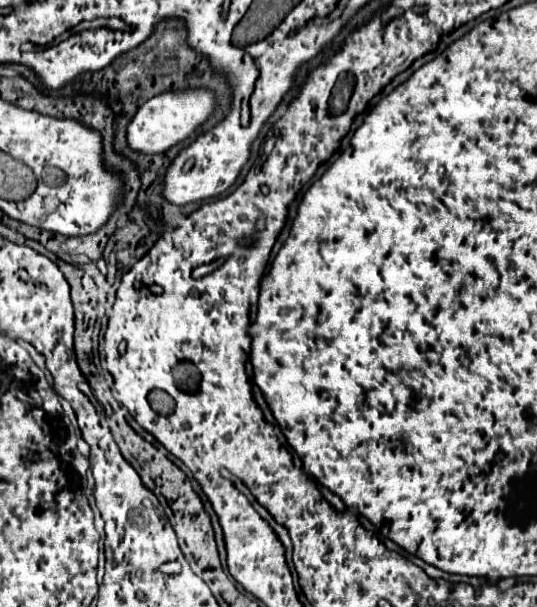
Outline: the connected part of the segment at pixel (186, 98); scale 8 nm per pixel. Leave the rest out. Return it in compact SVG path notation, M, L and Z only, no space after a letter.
M189 88L181 92L163 92L147 100L127 126L127 146L143 154L163 154L177 142L185 140L201 122L205 122L215 108L215 98L205 88Z

